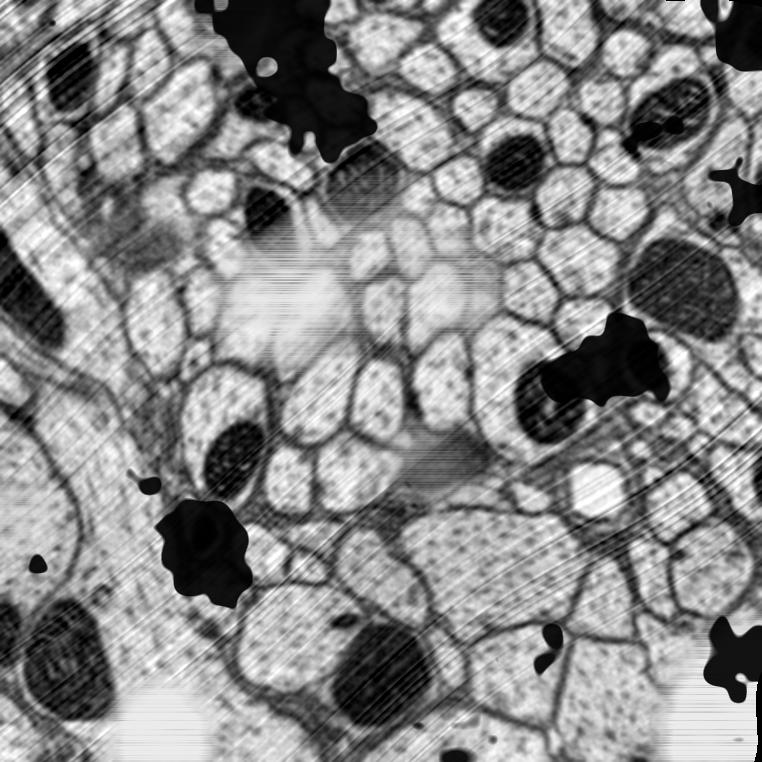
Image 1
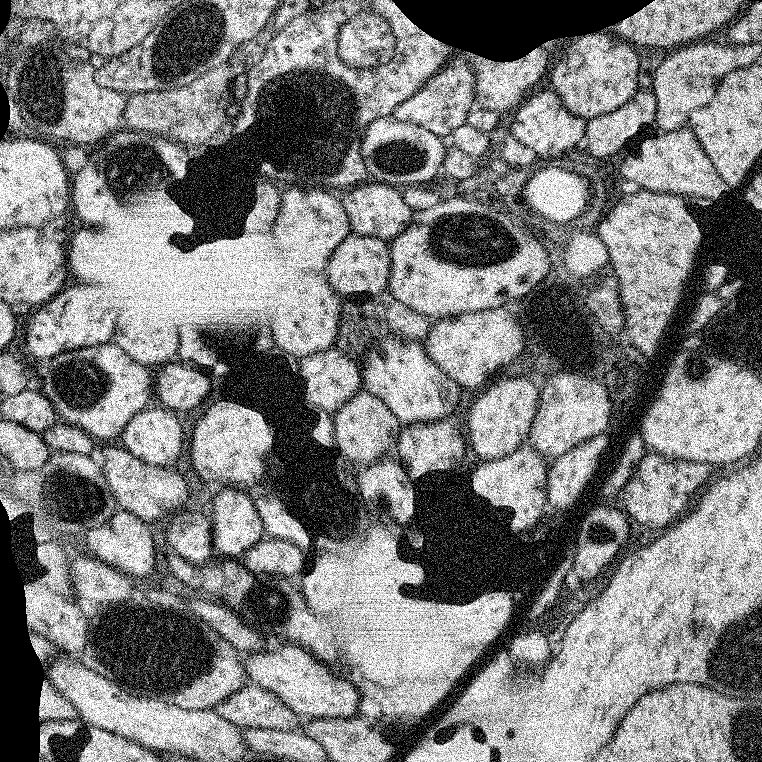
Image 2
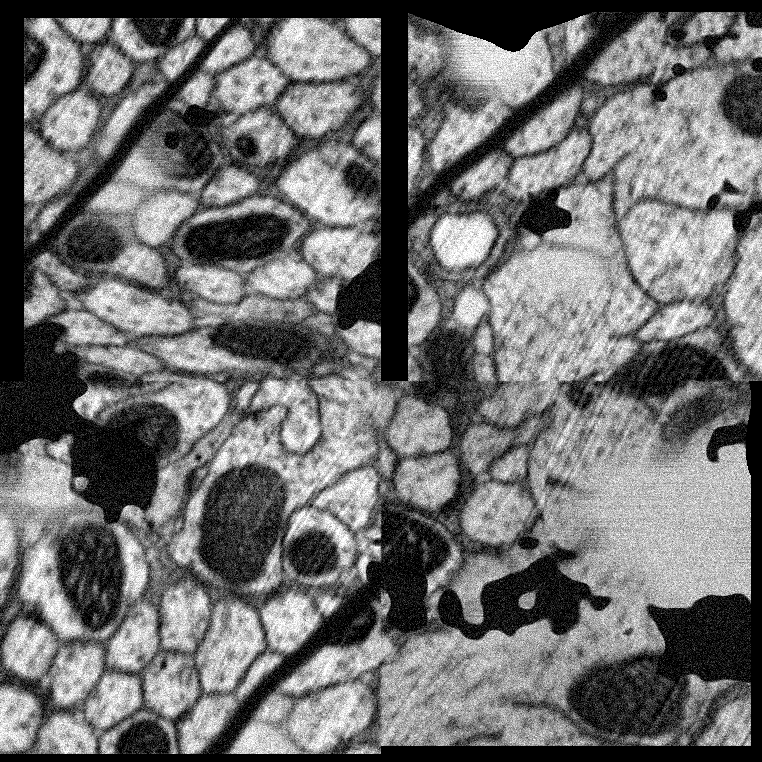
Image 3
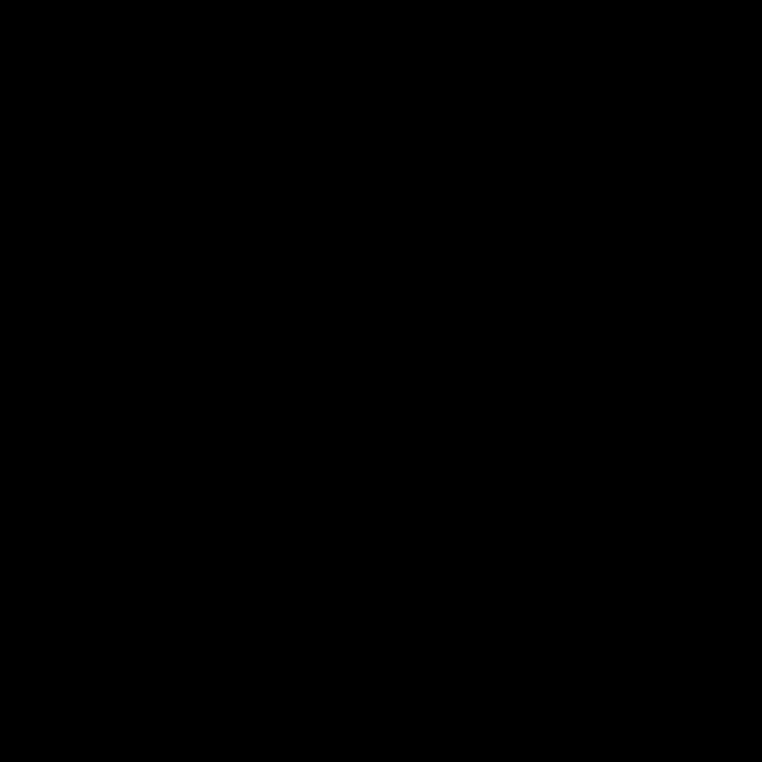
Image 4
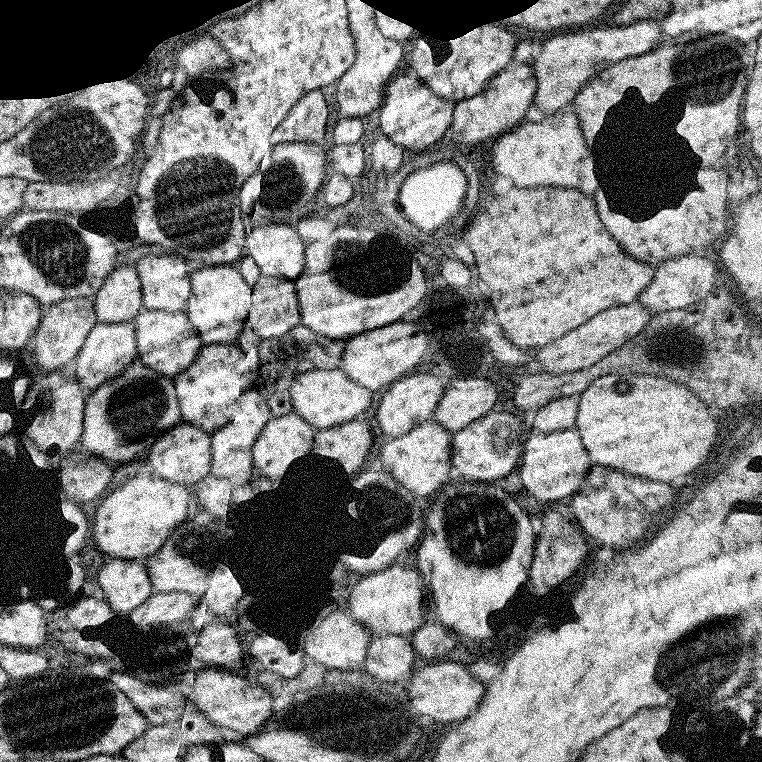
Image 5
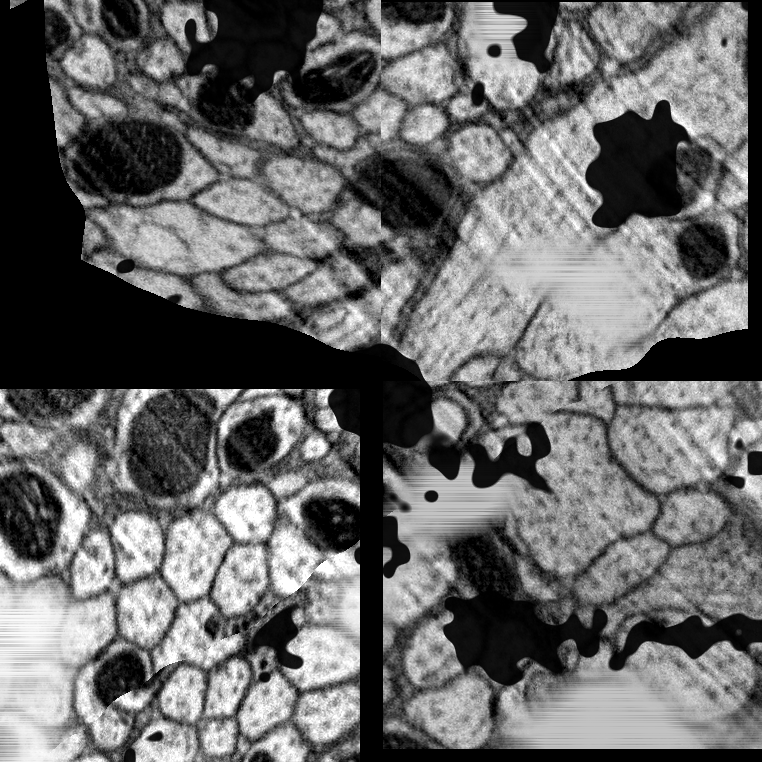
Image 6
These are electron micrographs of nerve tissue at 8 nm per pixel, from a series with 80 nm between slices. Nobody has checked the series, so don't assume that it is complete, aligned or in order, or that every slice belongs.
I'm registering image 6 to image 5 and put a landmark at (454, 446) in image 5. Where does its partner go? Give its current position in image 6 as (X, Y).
(494, 707)

